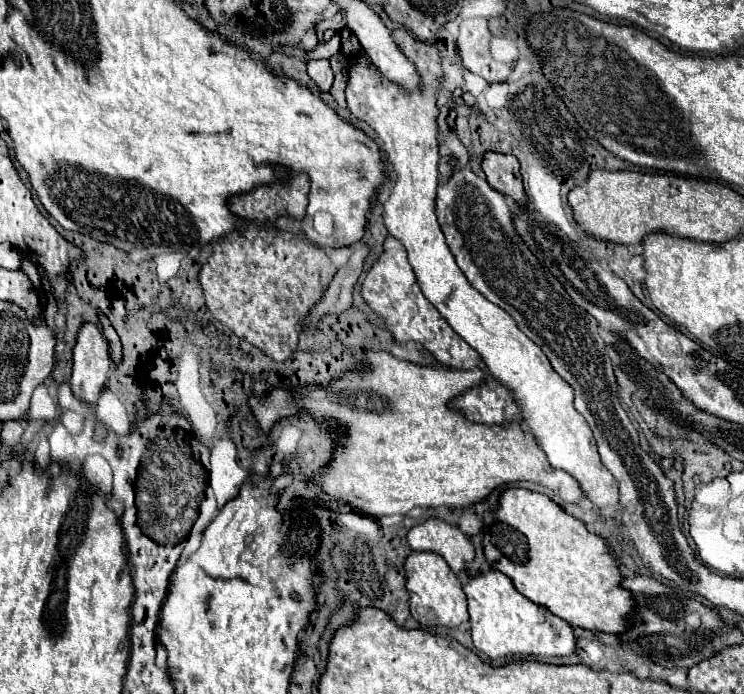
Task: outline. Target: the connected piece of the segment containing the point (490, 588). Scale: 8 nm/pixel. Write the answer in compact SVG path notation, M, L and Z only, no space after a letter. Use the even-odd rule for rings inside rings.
M488 571L464 585L468 595L468 613L470 613L470 633L474 647L486 653L490 659L500 659L506 655L524 655L524 657L568 657L576 649L574 629L550 615L546 607L538 607L528 597L520 595L510 581L510 577L500 571Z

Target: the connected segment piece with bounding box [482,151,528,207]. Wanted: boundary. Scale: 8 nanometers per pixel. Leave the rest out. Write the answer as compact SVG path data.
M490 151L484 155L482 169L486 173L490 187L514 199L520 207L528 205L528 199L522 187L522 177L520 177L520 163L514 155L502 155L502 153Z

